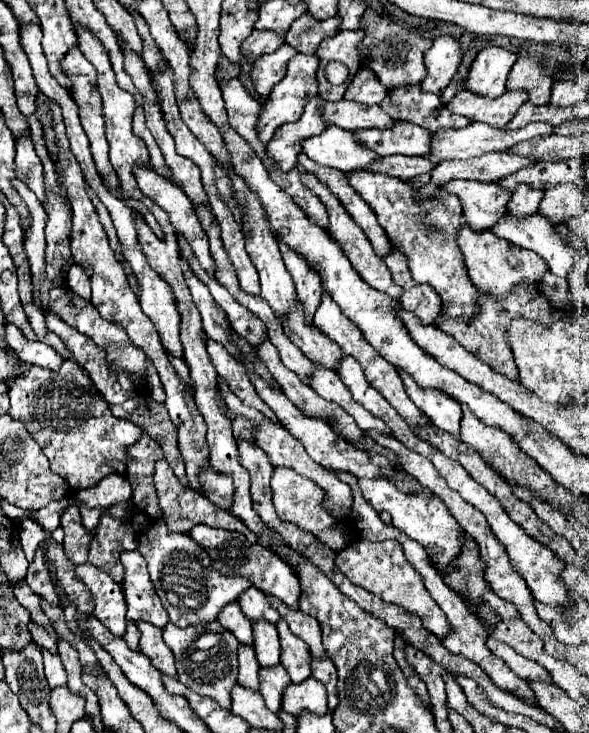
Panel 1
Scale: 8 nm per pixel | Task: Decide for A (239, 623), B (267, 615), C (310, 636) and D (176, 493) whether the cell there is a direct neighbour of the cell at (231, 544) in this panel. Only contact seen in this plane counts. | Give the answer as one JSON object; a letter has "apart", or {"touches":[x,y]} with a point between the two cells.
{"A":"apart","B":{"touches":[258,589]},"C":{"touches":[281,600]},"D":{"touches":[224,529]}}

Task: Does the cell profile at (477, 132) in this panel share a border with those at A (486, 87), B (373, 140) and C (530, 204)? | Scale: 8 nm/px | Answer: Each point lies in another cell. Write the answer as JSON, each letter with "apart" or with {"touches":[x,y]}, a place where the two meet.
{"A":"apart","B":{"touches":[432,145]},"C":"apart"}

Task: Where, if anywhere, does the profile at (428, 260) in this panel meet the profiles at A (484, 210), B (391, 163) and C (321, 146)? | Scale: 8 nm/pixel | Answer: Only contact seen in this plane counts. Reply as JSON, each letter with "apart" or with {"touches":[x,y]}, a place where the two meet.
{"A":{"touches":[459,201]},"B":{"touches":[388,175]},"C":{"touches":[356,169]}}

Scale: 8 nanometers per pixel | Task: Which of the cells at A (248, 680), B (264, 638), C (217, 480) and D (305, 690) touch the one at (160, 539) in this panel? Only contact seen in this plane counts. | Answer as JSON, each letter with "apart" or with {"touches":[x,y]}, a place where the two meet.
{"A":"apart","B":"apart","C":"apart","D":"apart"}

